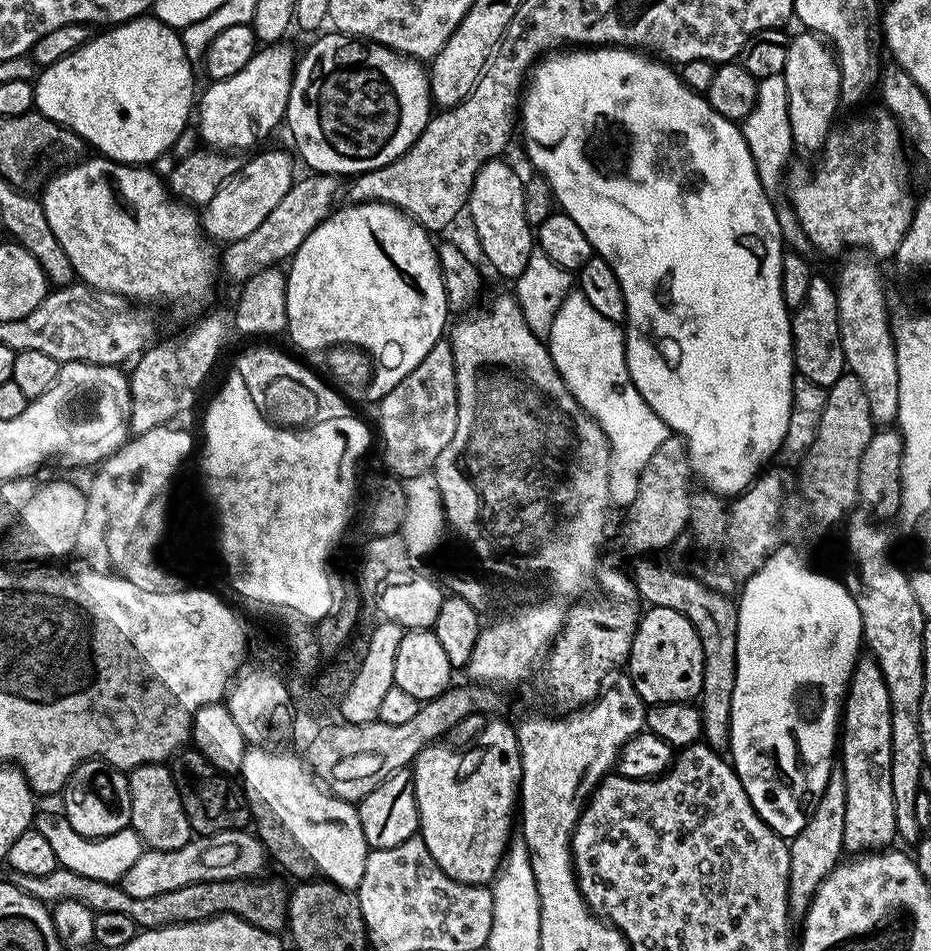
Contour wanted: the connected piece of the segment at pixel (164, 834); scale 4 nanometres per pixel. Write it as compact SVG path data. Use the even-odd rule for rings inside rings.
M167 763L139 764L127 773L132 791L132 822L130 827L140 835L148 848L178 850L193 839L194 833L186 818L180 792L174 786L171 767Z

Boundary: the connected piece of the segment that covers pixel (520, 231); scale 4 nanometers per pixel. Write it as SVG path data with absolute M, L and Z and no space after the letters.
M504 158L487 160L478 170L468 195L466 216L472 219L476 240L489 266L500 276L517 278L526 269L534 249L534 228L528 224L523 206L525 181L506 161Z

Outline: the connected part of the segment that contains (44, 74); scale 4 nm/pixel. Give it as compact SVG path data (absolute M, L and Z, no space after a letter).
M152 14L135 16L124 24L97 31L81 48L43 69L34 80L34 108L78 134L88 146L96 147L101 157L120 164L148 166L169 151L168 147L183 134L188 115L193 115L198 88L196 92L192 68L193 61L189 60L177 29L166 26Z

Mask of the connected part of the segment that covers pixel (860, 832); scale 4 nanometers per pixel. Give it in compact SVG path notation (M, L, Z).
M861 655L856 661L852 677L848 683L848 695L844 698L844 711L842 713L842 731L838 736L838 764L844 769L844 781L846 782L846 816L844 830L844 851L848 854L867 854L878 852L889 847L891 840L897 839L896 823L894 822L894 786L890 786L890 694L886 690L886 678L882 678L882 670L878 662L871 655Z

